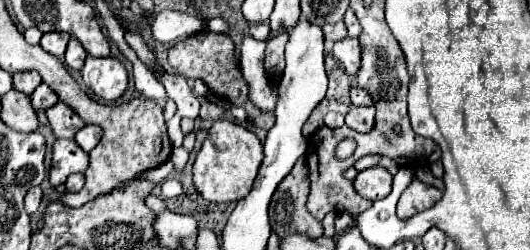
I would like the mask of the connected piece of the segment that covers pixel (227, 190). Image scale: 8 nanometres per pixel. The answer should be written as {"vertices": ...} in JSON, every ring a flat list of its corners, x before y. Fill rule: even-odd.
{"vertices":[[227,119,215,121,207,133,207,139,203,141,201,151,195,157,193,183,201,191,203,199,209,203,239,201,251,191,261,161,263,145,253,131]]}

